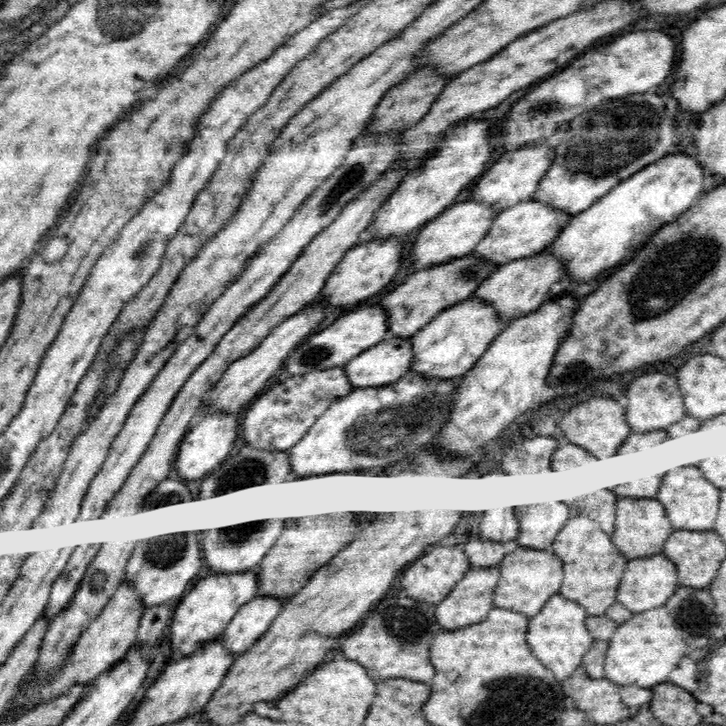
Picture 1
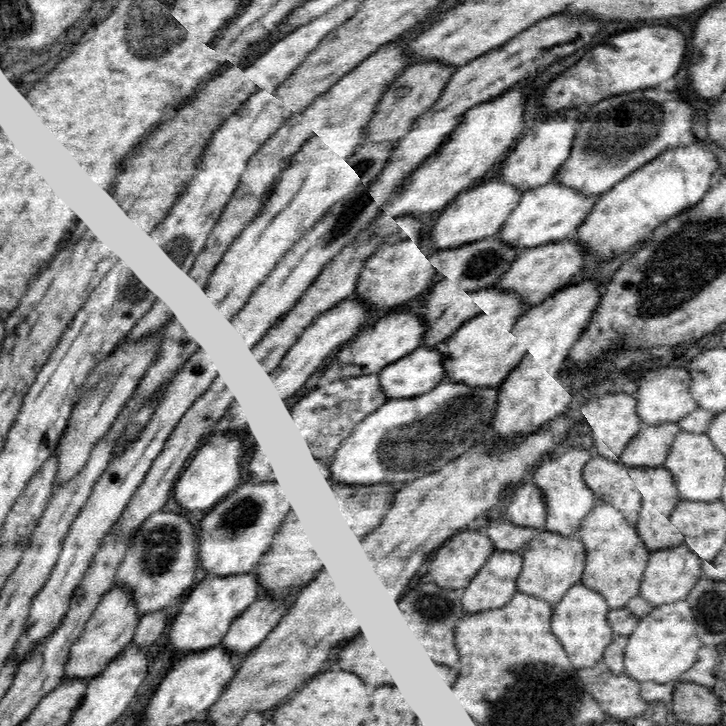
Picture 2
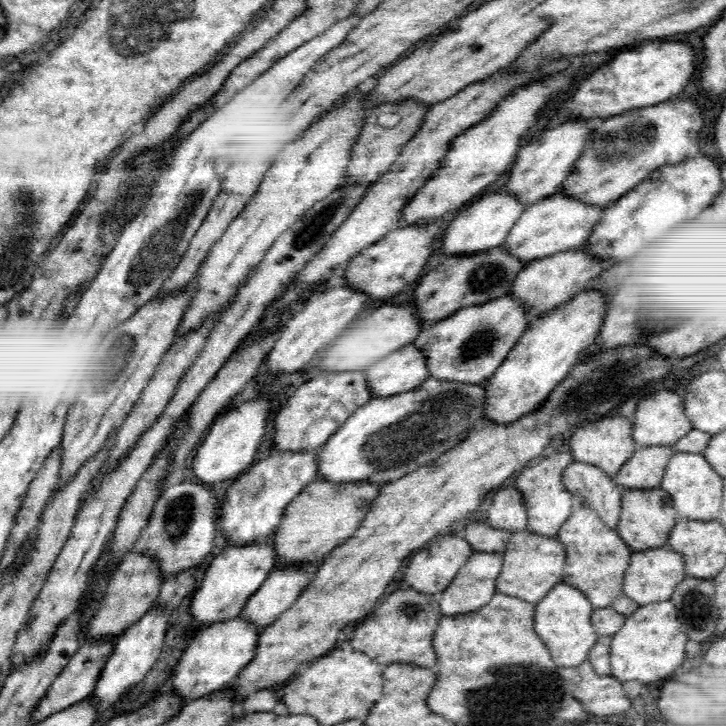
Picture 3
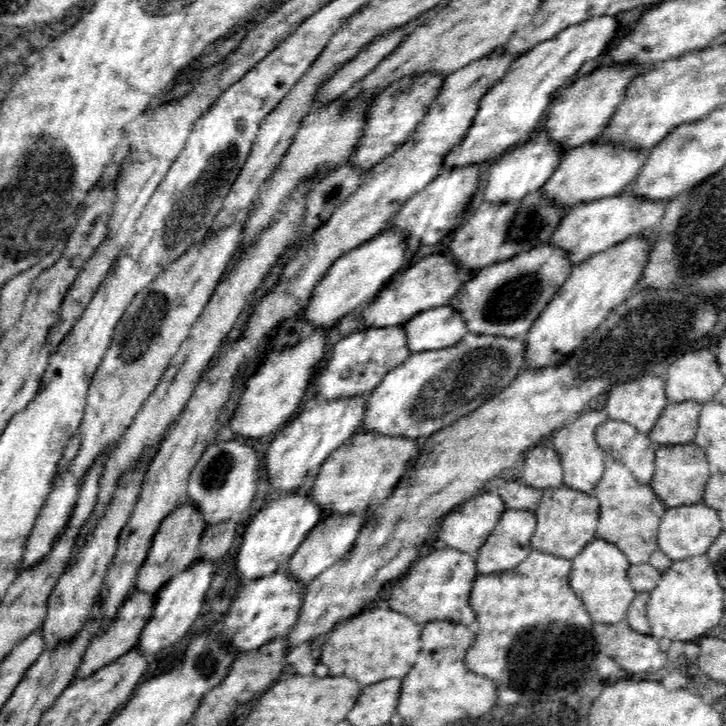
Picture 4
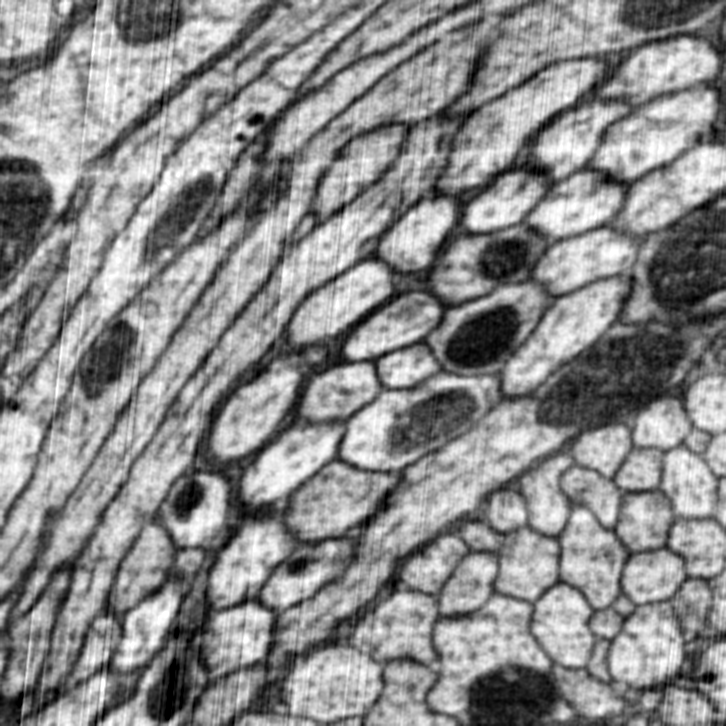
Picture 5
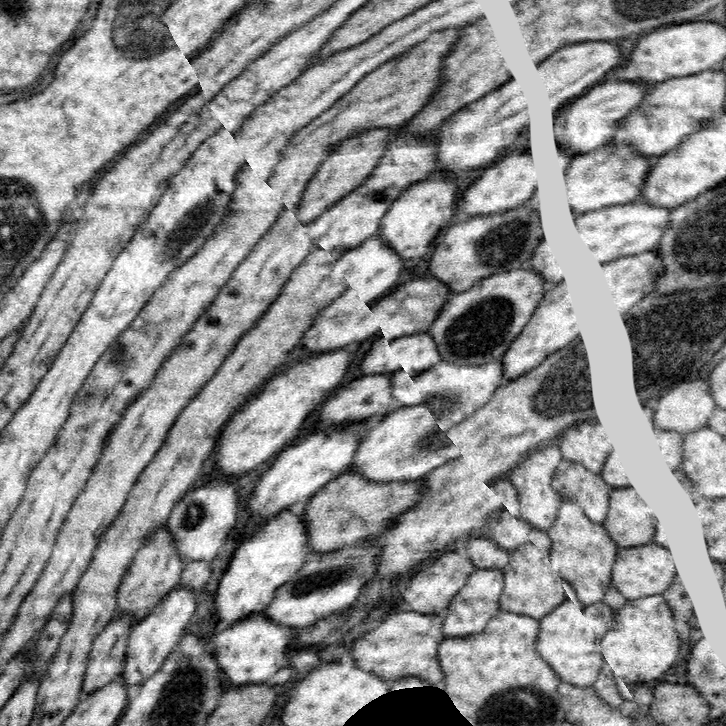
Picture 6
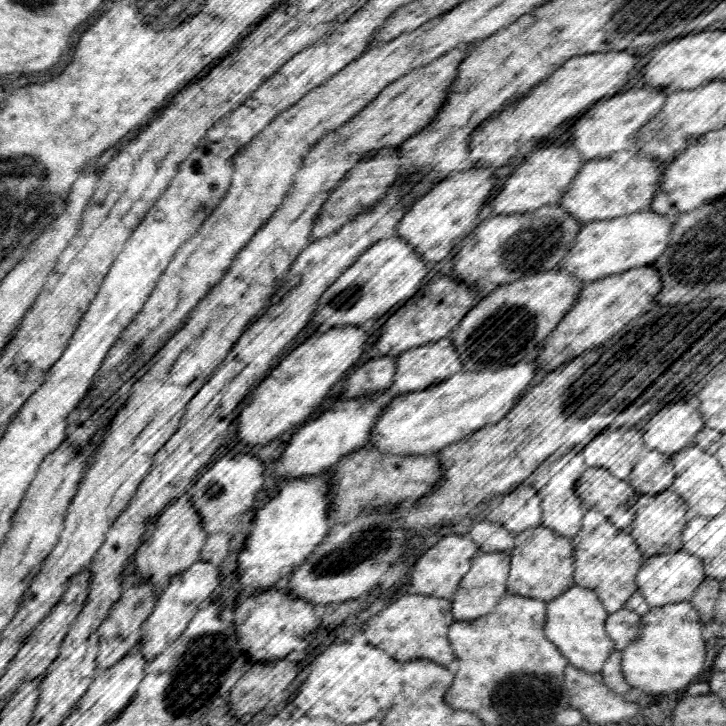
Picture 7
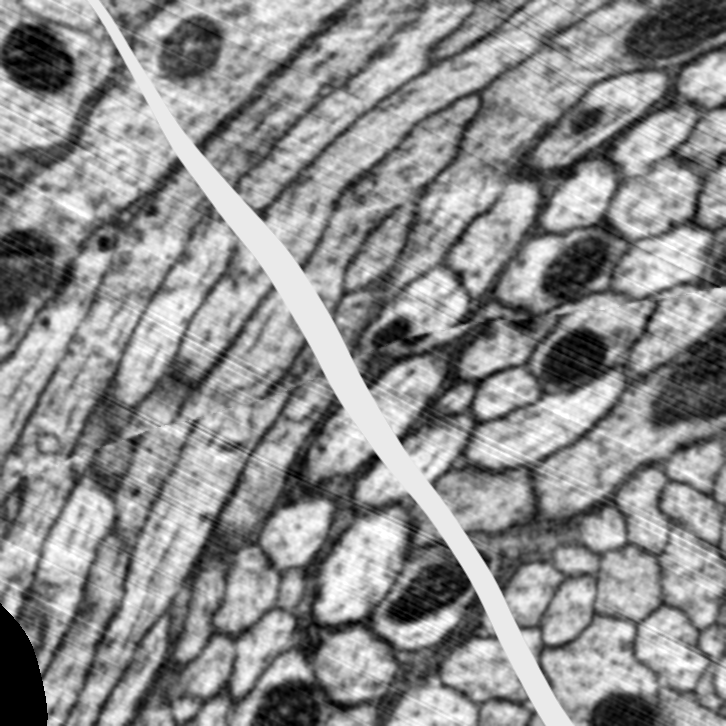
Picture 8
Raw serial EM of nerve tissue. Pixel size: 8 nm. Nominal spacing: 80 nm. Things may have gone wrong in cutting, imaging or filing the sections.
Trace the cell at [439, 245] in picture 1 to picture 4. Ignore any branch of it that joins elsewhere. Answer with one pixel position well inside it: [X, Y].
[522, 171]

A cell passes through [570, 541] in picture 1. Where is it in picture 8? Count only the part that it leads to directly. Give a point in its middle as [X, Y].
[694, 575]

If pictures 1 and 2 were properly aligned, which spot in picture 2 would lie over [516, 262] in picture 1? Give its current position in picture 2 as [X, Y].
[524, 257]

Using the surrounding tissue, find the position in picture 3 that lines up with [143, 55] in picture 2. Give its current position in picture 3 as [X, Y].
[122, 55]

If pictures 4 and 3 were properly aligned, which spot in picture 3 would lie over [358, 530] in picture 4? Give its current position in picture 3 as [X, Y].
[326, 570]

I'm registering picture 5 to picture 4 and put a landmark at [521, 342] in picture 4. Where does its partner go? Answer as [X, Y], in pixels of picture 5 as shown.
[485, 384]

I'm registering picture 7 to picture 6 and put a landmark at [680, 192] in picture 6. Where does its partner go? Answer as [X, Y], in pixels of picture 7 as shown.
[673, 209]

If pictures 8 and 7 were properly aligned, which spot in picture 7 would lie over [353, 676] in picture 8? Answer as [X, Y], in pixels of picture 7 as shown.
[282, 626]

